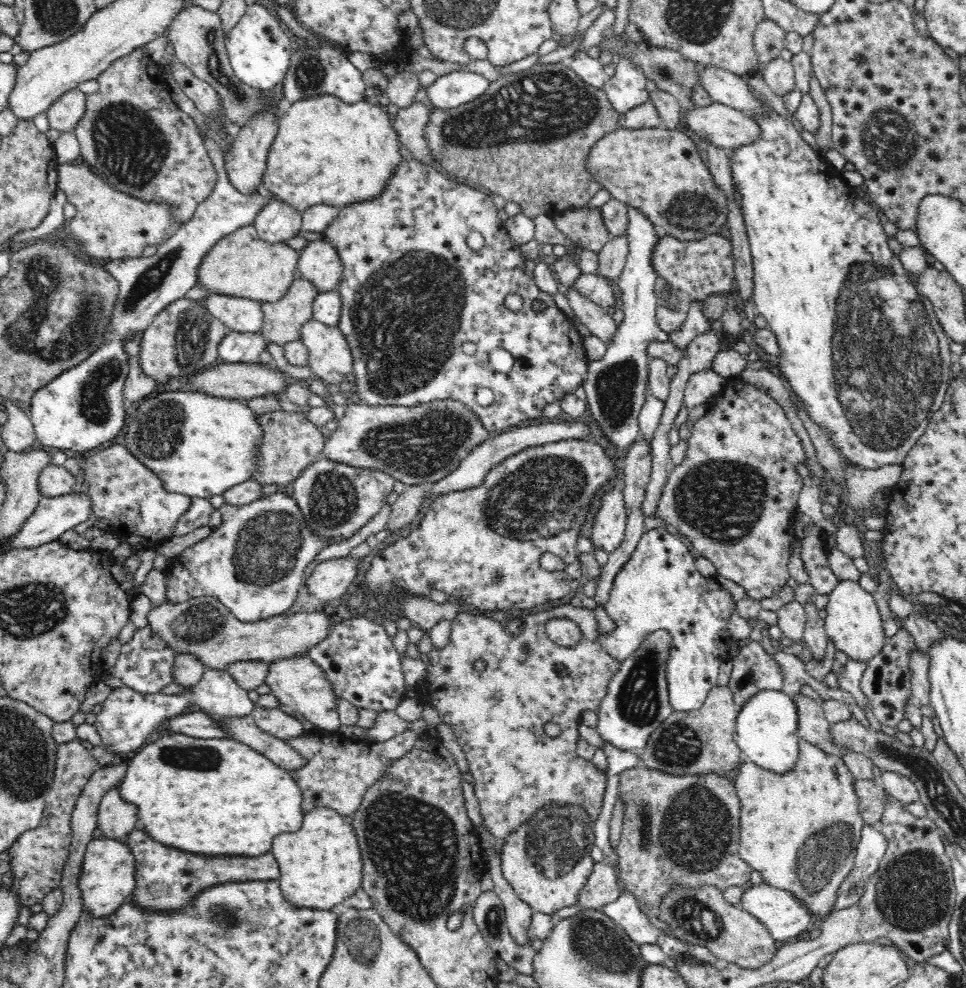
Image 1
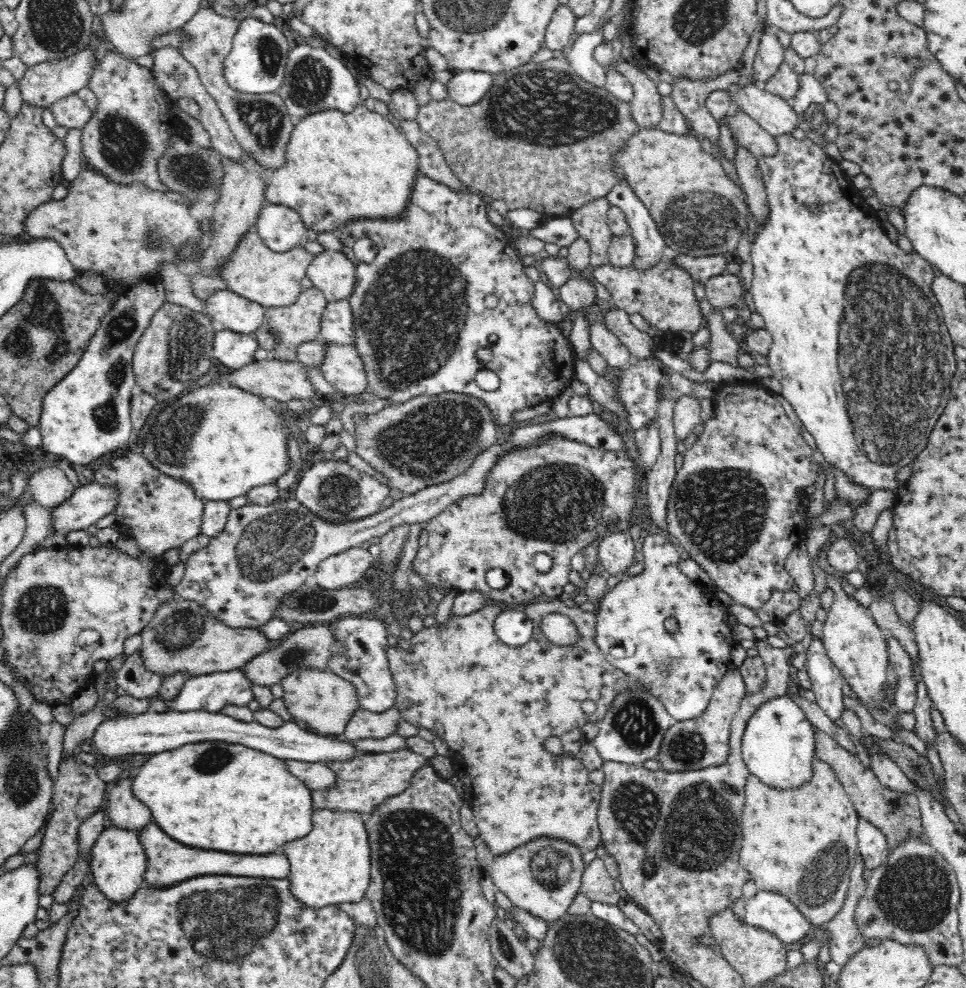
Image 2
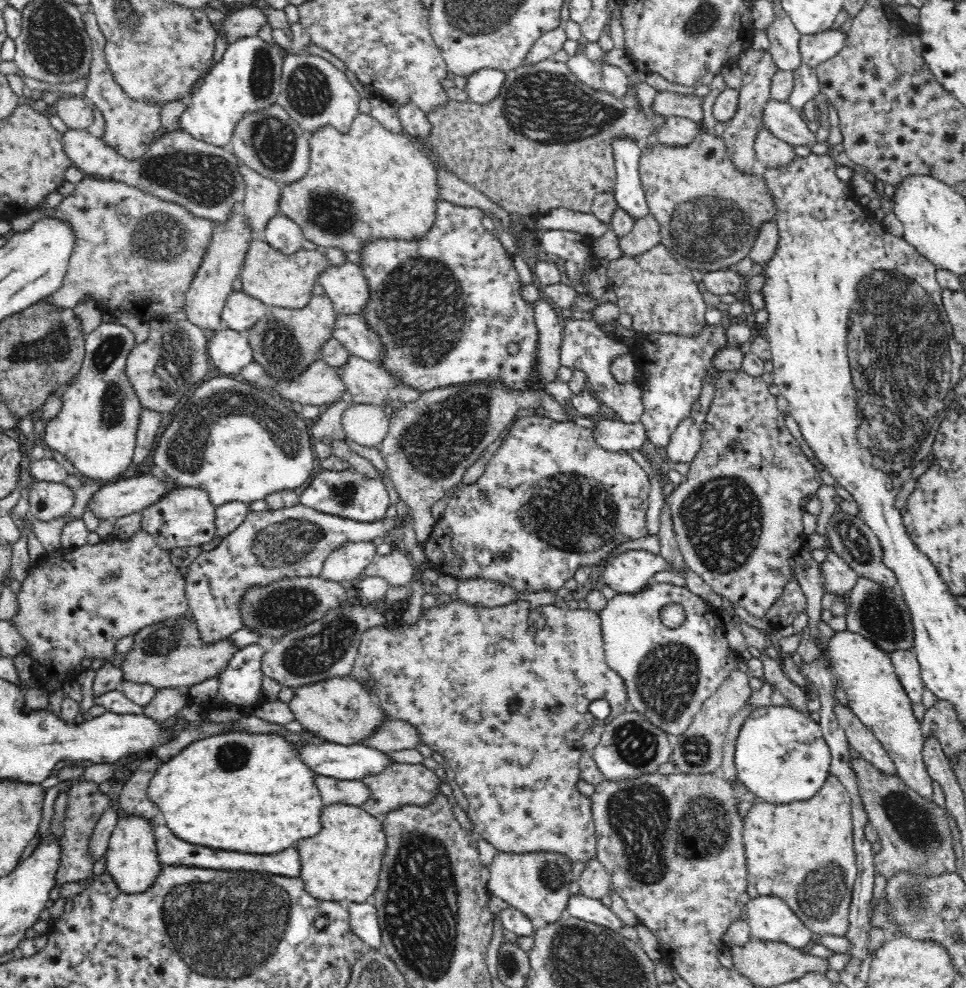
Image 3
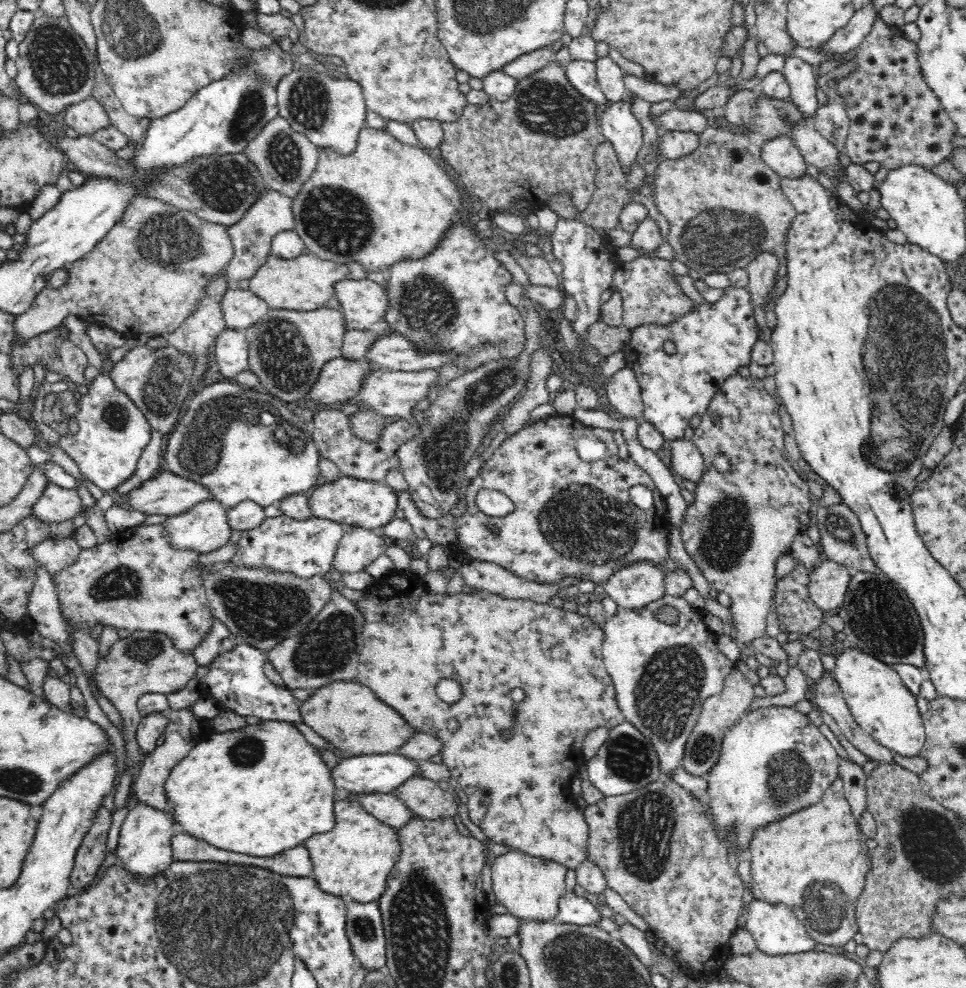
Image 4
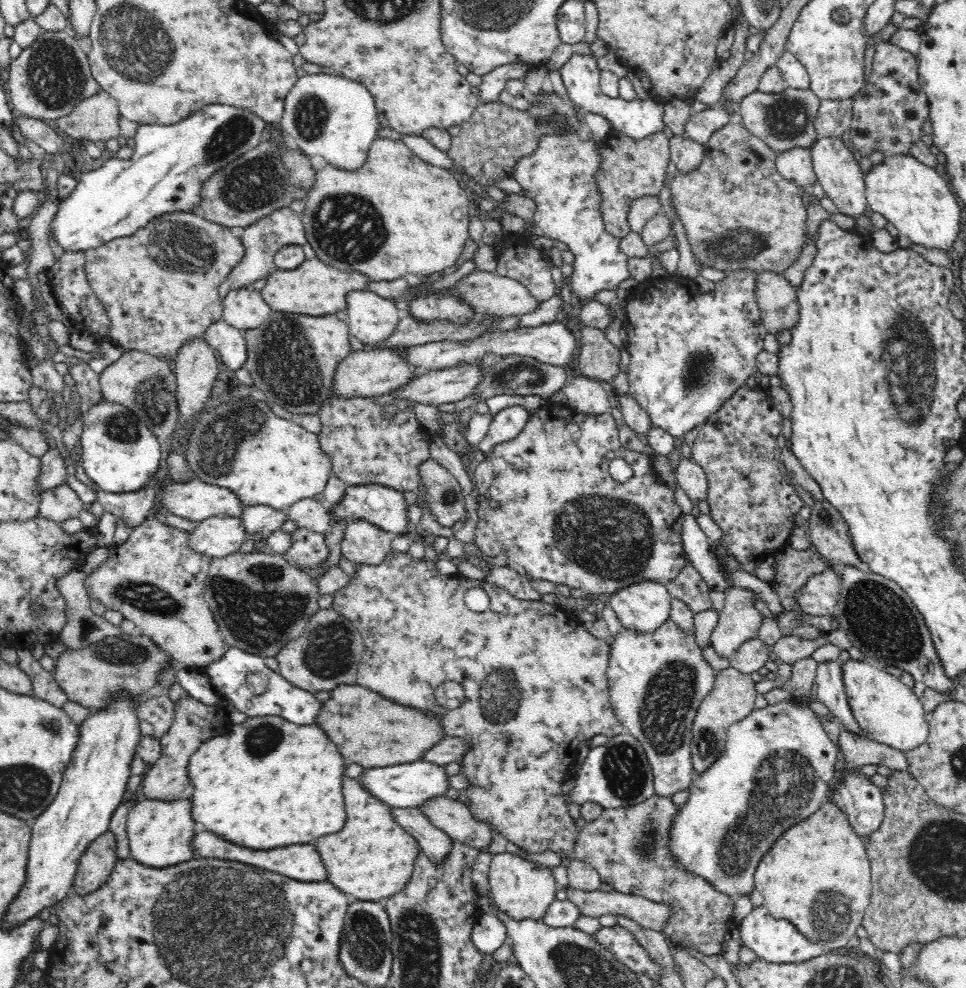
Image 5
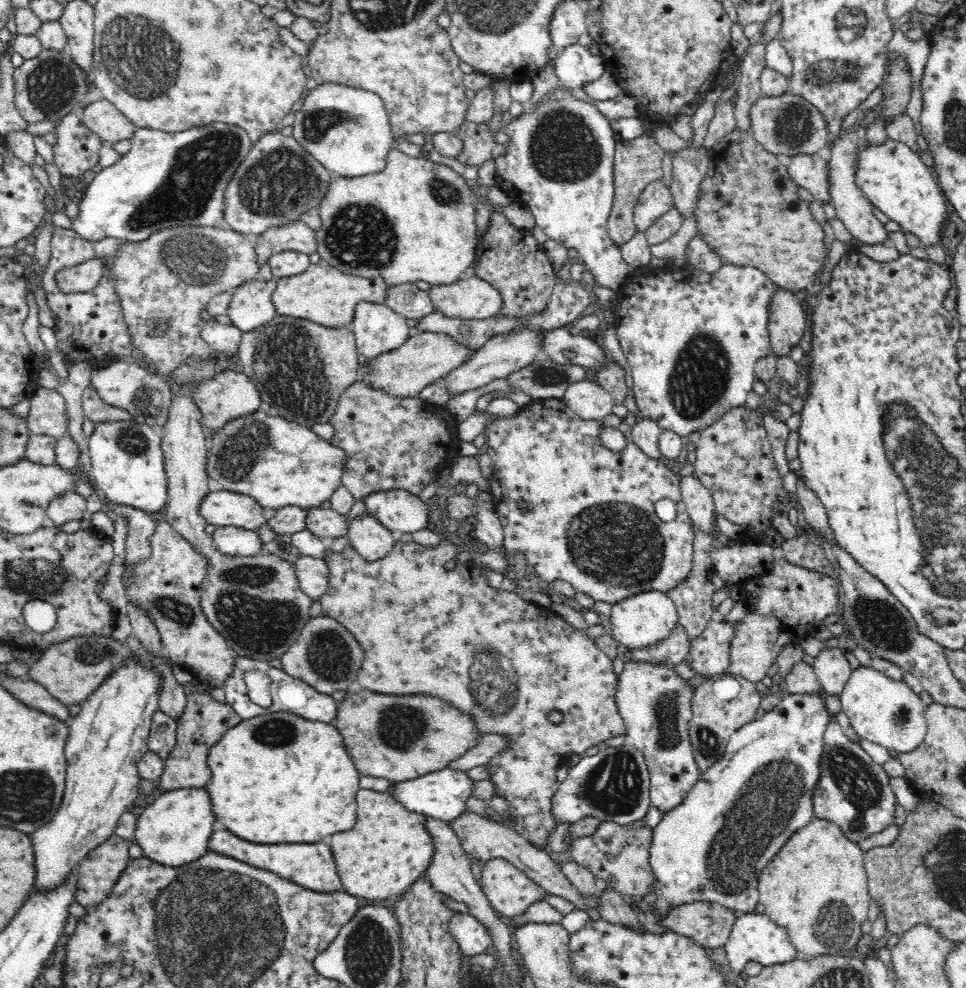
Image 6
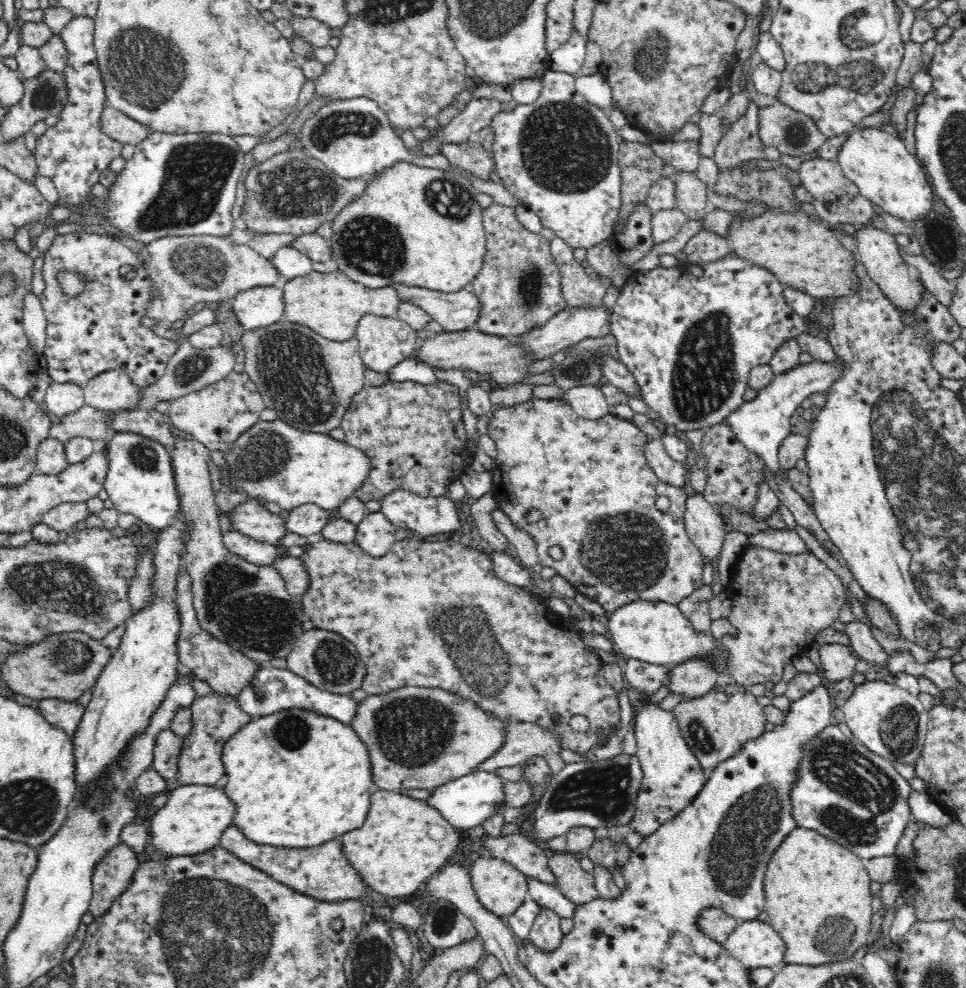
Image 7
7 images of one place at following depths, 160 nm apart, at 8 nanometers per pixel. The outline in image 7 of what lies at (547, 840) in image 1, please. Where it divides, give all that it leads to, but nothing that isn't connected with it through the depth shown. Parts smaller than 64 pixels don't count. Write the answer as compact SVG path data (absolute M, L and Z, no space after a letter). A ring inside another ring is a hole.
M488 854L480 857L471 864L468 869L470 875L470 886L476 893L476 899L484 905L490 913L507 918L516 912L522 903L530 898L526 875L522 874L515 866L500 858L489 856Z

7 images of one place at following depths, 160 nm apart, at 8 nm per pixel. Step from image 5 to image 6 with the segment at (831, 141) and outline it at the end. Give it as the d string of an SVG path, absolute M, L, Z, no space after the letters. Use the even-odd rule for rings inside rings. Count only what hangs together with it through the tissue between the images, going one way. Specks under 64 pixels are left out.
M882 86L878 87L869 98L858 107L857 110L853 111L842 123L841 132L837 137L840 137L834 142L832 146L832 153L830 161L828 161L828 176L829 182L829 195L832 196L832 206L836 209L836 215L838 220L845 224L845 227L850 231L853 238L860 242L860 245L877 245L883 244L887 245L890 243L888 238L888 231L882 222L878 221L872 212L871 203L866 199L866 195L860 190L860 187L856 185L854 180L854 172L856 172L856 152L857 144L856 141L851 136L845 135L845 130L854 125L855 119L862 115L868 109L873 109L882 103L884 99L884 90Z

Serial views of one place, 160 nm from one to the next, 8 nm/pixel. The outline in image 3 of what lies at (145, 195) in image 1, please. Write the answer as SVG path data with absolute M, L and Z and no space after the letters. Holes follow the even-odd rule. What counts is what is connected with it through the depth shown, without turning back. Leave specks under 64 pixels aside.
M80 7L82 9L81 17L82 21L84 21L84 29L86 29L88 37L90 37L92 47L92 64L88 77L88 86L86 86L81 96L88 100L92 106L98 108L104 116L106 132L104 132L101 140L116 149L116 152L120 153L124 158L136 160L140 156L146 155L154 134L160 130L161 107L147 104L147 102L133 102L123 92L123 88L120 88L115 80L113 80L106 59L104 59L106 39L104 39L100 27L98 27L96 15L92 11L87 11L85 7Z

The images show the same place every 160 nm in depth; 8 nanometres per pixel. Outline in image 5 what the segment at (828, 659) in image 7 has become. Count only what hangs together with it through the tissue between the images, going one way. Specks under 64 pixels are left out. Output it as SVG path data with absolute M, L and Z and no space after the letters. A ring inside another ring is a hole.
M830 660L817 664L814 699L826 704L841 728L861 733L848 704L842 662Z

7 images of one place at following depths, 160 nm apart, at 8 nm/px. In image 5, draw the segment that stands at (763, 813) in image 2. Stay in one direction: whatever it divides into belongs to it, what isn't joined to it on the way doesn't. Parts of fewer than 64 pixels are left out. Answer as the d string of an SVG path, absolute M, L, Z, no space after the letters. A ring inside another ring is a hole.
M841 728L839 750L849 762L847 768L871 763L887 766L893 771L906 771L906 766L908 766L903 751L868 739L864 734L848 728ZM827 799L823 805L804 820L804 822L792 826L788 832L784 832L784 834L780 836L772 845L772 848L762 857L762 860L756 867L754 878L755 889L764 897L763 905L773 917L776 917L776 919L788 920L788 922L792 923L792 925L806 937L806 939L822 944L828 951L833 949L842 950L848 947L848 941L862 928L864 913L871 901L871 866L869 865L867 848L864 840L852 829L852 826L848 823L848 819L846 819L846 815L836 807L836 803L832 803L832 801L828 801Z

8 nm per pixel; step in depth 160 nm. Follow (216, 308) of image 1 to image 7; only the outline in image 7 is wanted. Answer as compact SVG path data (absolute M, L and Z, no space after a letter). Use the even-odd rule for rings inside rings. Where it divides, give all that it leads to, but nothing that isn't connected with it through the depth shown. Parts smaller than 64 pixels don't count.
M275 285L243 290L232 300L232 308L242 329L270 326L284 317L283 290Z

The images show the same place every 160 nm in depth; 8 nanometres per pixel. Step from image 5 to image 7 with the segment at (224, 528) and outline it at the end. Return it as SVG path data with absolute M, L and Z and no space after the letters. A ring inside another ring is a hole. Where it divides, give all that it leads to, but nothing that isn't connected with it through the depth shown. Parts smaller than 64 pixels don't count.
M234 529L223 532L226 549L256 566L270 566L278 556L277 546L257 541Z

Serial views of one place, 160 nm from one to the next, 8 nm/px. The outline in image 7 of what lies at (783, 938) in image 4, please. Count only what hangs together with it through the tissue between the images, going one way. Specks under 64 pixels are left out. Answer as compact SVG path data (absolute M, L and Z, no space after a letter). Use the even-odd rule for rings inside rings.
M758 919L743 920L728 935L721 949L730 952L751 971L782 962L786 943L770 924Z

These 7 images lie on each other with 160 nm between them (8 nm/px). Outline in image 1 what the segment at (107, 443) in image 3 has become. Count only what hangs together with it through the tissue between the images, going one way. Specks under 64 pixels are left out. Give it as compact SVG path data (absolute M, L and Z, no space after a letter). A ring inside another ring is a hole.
M166 74L166 82L170 86L172 100L177 106L186 112L194 123L201 135L204 147L208 152L208 157L214 163L214 167L219 172L218 182L204 203L196 208L196 213L191 220L179 224L175 232L168 237L161 245L157 246L157 252L151 257L128 257L127 259L111 260L104 263L104 268L114 277L119 284L119 294L116 298L110 324L102 336L102 345L90 354L90 357L76 366L61 372L54 380L39 388L32 397L29 417L31 418L36 438L44 445L58 448L61 451L76 455L80 459L85 452L96 451L98 446L104 442L111 442L120 434L126 424L126 411L124 411L123 388L125 378L129 373L129 357L126 355L126 341L142 335L142 333L152 324L157 314L160 314L169 304L175 300L186 296L186 293L198 280L198 269L204 257L210 249L225 236L232 234L235 230L243 226L253 224L258 212L263 208L265 201L258 191L251 195L244 195L236 190L224 172L223 152L217 143L217 138L209 135L209 127L206 118L196 109L196 105L184 94L179 86L174 85L174 79Z

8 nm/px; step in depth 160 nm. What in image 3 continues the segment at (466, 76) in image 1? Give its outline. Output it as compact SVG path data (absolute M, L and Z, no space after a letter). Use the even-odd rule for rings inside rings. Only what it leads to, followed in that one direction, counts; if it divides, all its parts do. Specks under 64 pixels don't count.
M482 69L468 77L465 87L469 101L474 103L490 103L498 98L506 82L506 74L502 70Z

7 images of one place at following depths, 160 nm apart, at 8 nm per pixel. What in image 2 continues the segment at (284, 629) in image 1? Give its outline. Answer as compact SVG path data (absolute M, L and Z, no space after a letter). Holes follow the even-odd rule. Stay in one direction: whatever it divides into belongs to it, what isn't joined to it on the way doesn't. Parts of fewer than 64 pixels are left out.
M172 599L162 604L152 622L141 632L139 650L142 665L161 678L184 673L188 678L221 673L241 668L252 658L273 644L258 628L230 628L215 620L198 603L186 599Z

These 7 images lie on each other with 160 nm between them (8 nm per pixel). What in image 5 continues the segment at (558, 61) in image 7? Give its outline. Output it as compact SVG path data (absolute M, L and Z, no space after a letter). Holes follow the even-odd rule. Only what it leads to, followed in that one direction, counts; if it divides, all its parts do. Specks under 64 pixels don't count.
M573 53L570 59L559 70L562 81L568 89L570 100L582 107L587 113L593 113L604 117L611 122L614 133L624 133L634 140L641 140L646 136L663 132L666 124L664 122L664 106L656 104L652 99L633 99L623 102L621 99L612 99L601 92L600 74L602 70L598 67L597 58L592 54Z

